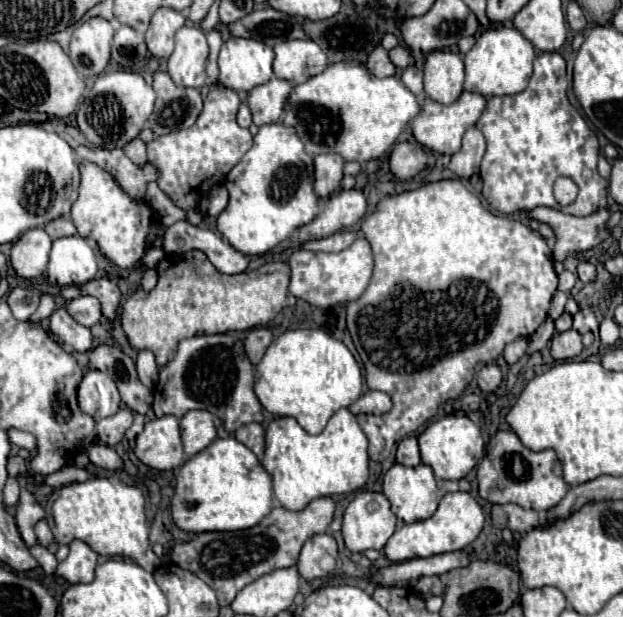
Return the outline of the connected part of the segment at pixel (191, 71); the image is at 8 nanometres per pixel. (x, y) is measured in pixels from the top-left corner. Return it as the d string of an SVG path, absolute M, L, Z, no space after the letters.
M182 26L176 32L176 46L168 58L168 74L176 86L202 88L206 84L208 44L196 26Z

